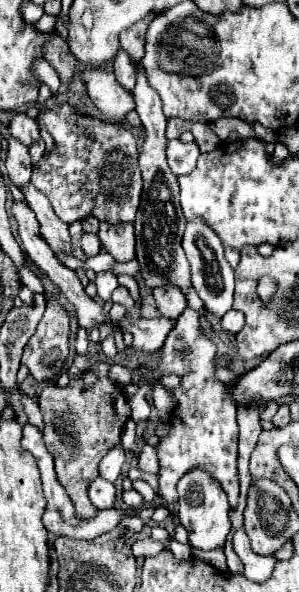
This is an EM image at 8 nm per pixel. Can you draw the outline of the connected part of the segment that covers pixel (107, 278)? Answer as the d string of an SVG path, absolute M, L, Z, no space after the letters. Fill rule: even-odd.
M104 271L104 273L96 273L94 285L98 289L98 297L102 297L104 301L108 301L110 295L112 295L112 291L118 287L118 281L116 281L116 275L112 275L110 271Z

